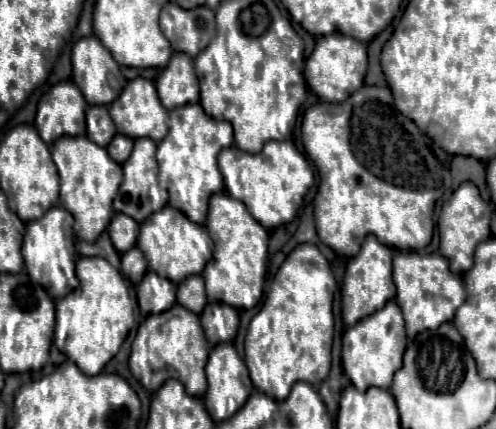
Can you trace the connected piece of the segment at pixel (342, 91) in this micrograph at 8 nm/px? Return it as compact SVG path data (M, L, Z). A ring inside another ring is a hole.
M330 34L330 36L320 36L316 40L316 48L306 60L304 68L304 78L310 86L310 90L320 96L322 100L328 102L342 102L342 98L348 98L354 90L358 90L364 84L364 74L366 74L366 44L358 42L350 36L344 34Z

